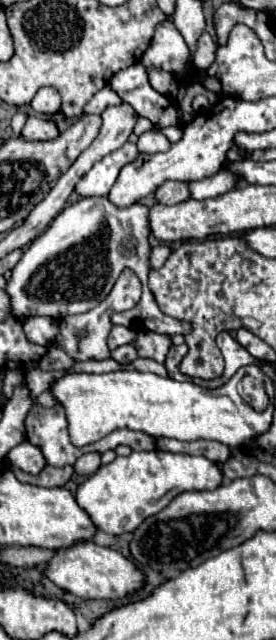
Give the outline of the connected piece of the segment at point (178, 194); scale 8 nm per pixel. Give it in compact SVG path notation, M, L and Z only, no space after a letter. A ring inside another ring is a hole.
M165 182L157 188L157 202L161 204L179 204L189 200L189 186L181 182Z

